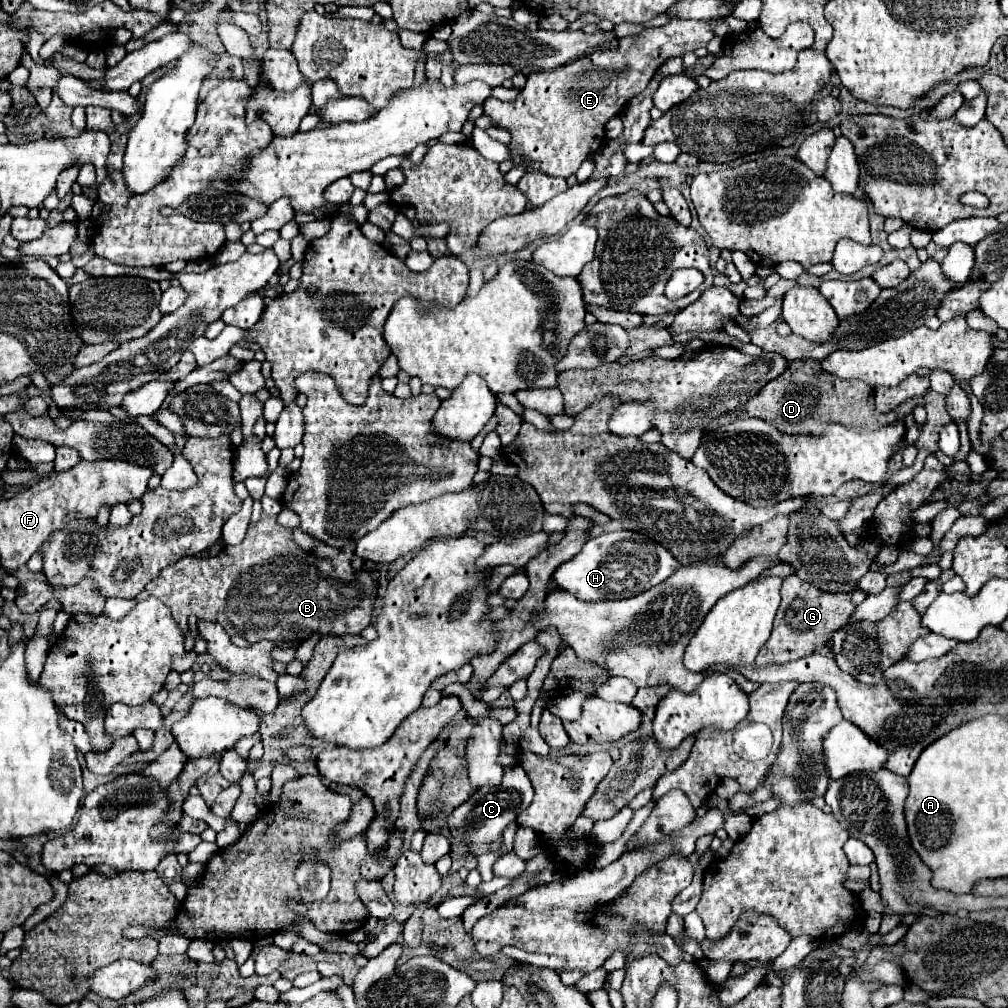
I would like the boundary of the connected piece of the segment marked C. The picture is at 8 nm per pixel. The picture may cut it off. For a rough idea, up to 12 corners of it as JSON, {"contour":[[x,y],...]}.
{"contour":[[520,765],[498,787],[480,787],[454,809],[452,851],[490,845],[532,803]]}

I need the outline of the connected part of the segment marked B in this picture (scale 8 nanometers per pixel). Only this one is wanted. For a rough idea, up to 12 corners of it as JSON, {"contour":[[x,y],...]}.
{"contour":[[262,515],[146,591],[176,621],[298,647],[360,635],[376,579]]}

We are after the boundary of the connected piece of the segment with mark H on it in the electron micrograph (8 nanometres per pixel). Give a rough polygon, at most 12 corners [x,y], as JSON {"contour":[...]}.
{"contour":[[624,529],[590,539],[552,579],[580,601],[670,577],[668,549]]}

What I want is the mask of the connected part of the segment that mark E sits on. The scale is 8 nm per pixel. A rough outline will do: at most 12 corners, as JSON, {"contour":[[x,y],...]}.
{"contour":[[672,19],[552,71],[484,115],[514,167],[570,177],[604,125],[722,19]]}

